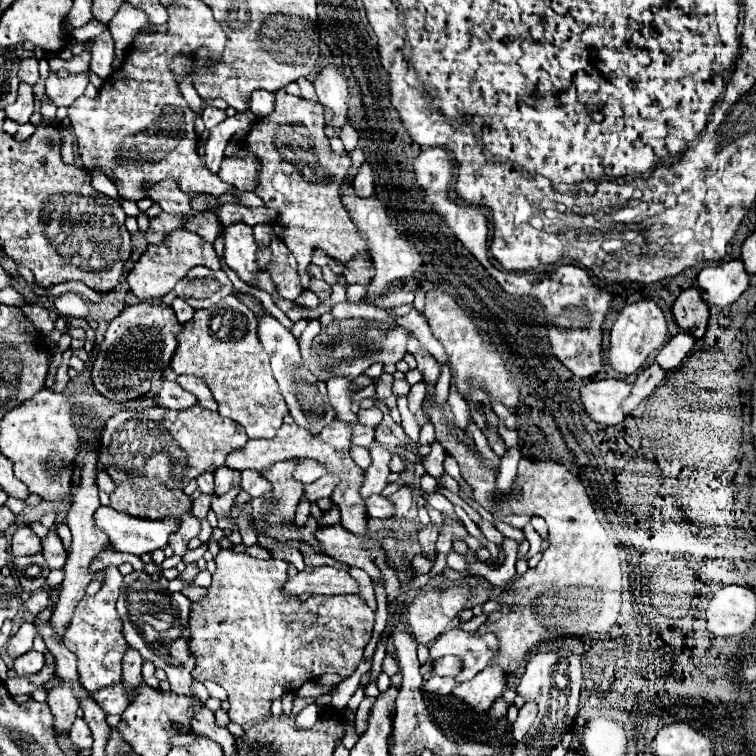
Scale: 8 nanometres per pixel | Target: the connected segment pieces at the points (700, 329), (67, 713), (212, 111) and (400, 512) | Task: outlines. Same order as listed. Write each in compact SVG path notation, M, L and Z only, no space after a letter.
M698 288L684 290L678 300L672 306L674 322L680 326L680 330L688 332L692 338L702 338L708 324L708 306L704 300L700 300Z
M60 678L58 686L50 688L46 702L54 716L54 728L62 734L68 734L68 728L72 726L72 720L76 720L76 712L80 708L78 698L72 690L72 682Z
M206 106L204 112L202 112L202 120L204 120L206 130L212 130L212 128L214 128L216 124L220 124L224 118L226 118L226 112L224 112L224 110L218 110L218 108L212 108L212 106Z
M404 488L404 490L398 490L398 492L390 494L390 502L392 502L392 506L394 506L392 518L394 518L394 520L402 520L404 514L410 510L412 490L410 490L410 488Z

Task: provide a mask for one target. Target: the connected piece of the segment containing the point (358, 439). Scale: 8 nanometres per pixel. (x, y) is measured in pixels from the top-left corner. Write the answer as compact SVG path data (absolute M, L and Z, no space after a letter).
M354 424L352 428L352 444L356 446L372 446L374 444L374 428L368 428L368 426L362 426L362 424Z

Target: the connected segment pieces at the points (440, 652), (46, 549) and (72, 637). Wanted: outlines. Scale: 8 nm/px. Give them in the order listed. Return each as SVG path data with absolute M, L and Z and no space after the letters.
M450 628L446 632L442 632L434 644L428 646L430 656L426 660L426 664L422 664L420 672L426 674L432 666L434 660L452 654L464 660L464 670L456 676L458 683L464 680L472 680L480 670L484 670L490 662L490 658L498 652L498 640L494 634L466 634L460 628Z
M52 524L48 536L42 538L42 556L46 558L50 568L64 568L66 564L66 550L62 546L60 536L56 534L56 524Z
M116 566L104 568L106 578L104 586L94 596L84 596L74 610L70 628L64 634L64 644L78 658L78 676L80 684L88 692L96 692L106 686L114 686L122 676L122 656L128 650L128 644L122 636L122 620L116 612L116 600L122 586L122 574Z

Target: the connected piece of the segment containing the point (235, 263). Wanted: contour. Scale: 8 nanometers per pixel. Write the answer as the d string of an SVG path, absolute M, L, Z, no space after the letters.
M234 224L224 228L224 256L228 266L238 274L238 278L250 286L256 284L256 274L262 272L260 264L256 262L258 246L252 236L252 228L246 224Z

